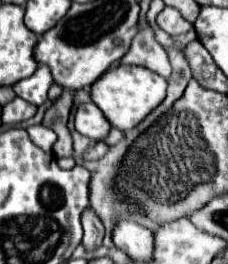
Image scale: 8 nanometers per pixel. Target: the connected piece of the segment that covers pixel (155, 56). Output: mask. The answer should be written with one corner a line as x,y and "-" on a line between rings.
139,24
137,36
133,38
131,50
119,60
119,64
123,64
123,66
143,66
147,70
161,74
163,78
171,78
171,72
173,72
165,48
161,48
155,42
153,30
149,26
141,26
141,24

